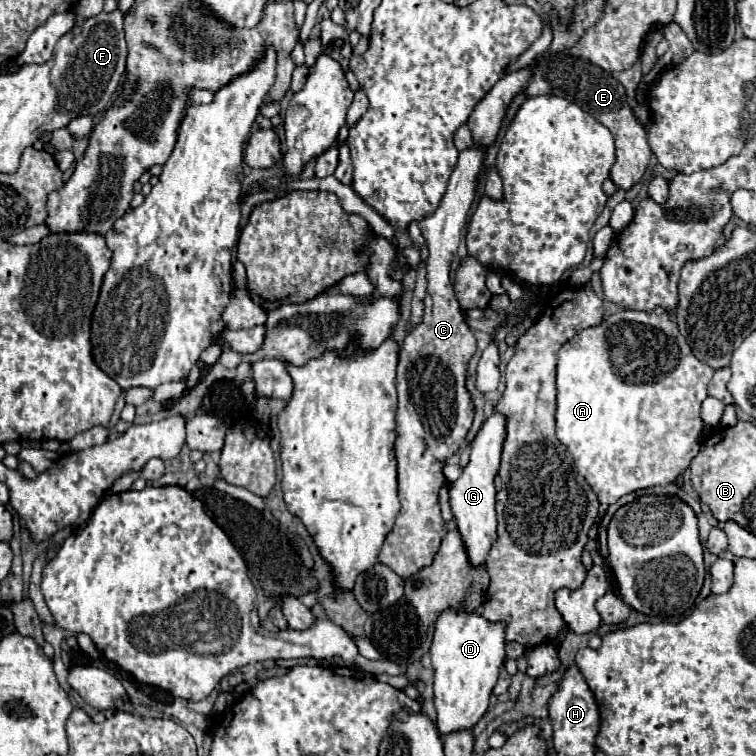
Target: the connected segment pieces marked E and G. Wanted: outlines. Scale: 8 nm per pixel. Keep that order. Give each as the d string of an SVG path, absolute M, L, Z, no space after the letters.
M542 54L532 68L532 78L526 84L524 92L528 96L552 94L566 98L568 102L582 106L582 110L586 110L592 118L602 122L612 132L616 140L616 164L610 170L610 178L620 190L630 190L646 174L646 168L652 158L646 140L646 130L636 122L628 106L624 86L614 76L608 76L600 66L584 58L576 58L572 54Z
M492 414L476 434L472 442L470 462L462 470L460 478L450 484L450 508L454 514L454 520L458 524L458 532L462 536L468 560L474 568L482 566L488 558L490 546L496 542L496 510L494 510L494 476L500 466L500 452L504 442L504 416Z

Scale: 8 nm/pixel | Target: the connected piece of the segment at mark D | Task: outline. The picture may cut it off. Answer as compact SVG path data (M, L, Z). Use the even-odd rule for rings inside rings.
M446 610L440 614L434 630L434 640L430 646L432 666L434 666L434 706L436 706L436 722L438 732L442 736L460 732L460 730L472 730L480 718L486 714L490 704L492 688L498 680L498 668L506 660L504 652L504 624L490 624L486 618L478 614L458 614L454 610Z

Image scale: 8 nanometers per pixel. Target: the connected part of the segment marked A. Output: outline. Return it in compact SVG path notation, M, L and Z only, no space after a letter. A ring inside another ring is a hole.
M654 308L652 312L620 310L602 324L578 332L560 348L556 368L556 436L570 450L578 472L598 494L600 504L610 506L630 492L672 484L686 472L692 458L700 452L704 428L700 406L708 396L706 386L712 374L714 370L692 354L672 314L664 308Z

